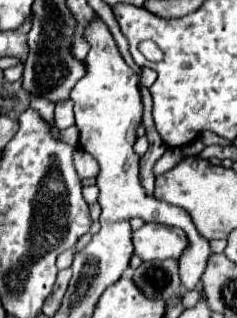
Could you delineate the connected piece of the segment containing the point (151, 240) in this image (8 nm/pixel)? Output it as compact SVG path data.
M143 225L139 231L133 231L135 253L143 261L155 259L175 259L179 261L183 251L189 245L183 229L167 225Z

